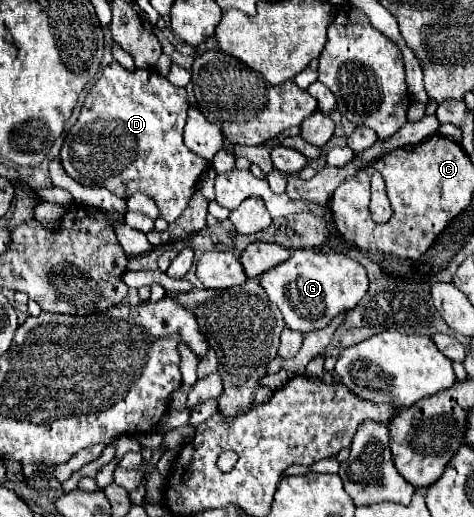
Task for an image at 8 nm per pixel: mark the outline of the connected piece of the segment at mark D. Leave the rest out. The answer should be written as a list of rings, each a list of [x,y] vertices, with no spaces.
[[[111,62],[109,66],[103,68],[99,80],[95,82],[95,86],[93,86],[93,88],[89,90],[89,94],[85,96],[81,114],[79,114],[77,122],[71,126],[69,134],[65,136],[65,142],[63,142],[63,148],[61,148],[61,164],[63,164],[65,172],[67,172],[75,182],[79,182],[79,184],[83,184],[83,186],[107,188],[107,190],[111,190],[111,192],[113,192],[115,196],[119,196],[119,198],[129,198],[129,196],[135,194],[135,192],[145,192],[145,194],[149,194],[153,200],[157,200],[157,206],[159,206],[159,210],[161,210],[161,216],[163,216],[167,222],[173,222],[173,220],[185,210],[189,198],[193,196],[193,192],[195,192],[195,188],[197,188],[199,174],[203,174],[205,168],[209,166],[209,164],[197,164],[199,158],[197,158],[191,150],[187,150],[187,146],[183,144],[183,126],[185,126],[185,118],[187,118],[187,108],[189,108],[189,102],[187,102],[187,92],[185,92],[185,88],[173,86],[173,84],[167,82],[159,72],[155,72],[155,70],[143,70],[143,68],[135,68],[133,72],[129,72],[129,70],[125,70],[119,62]]]

